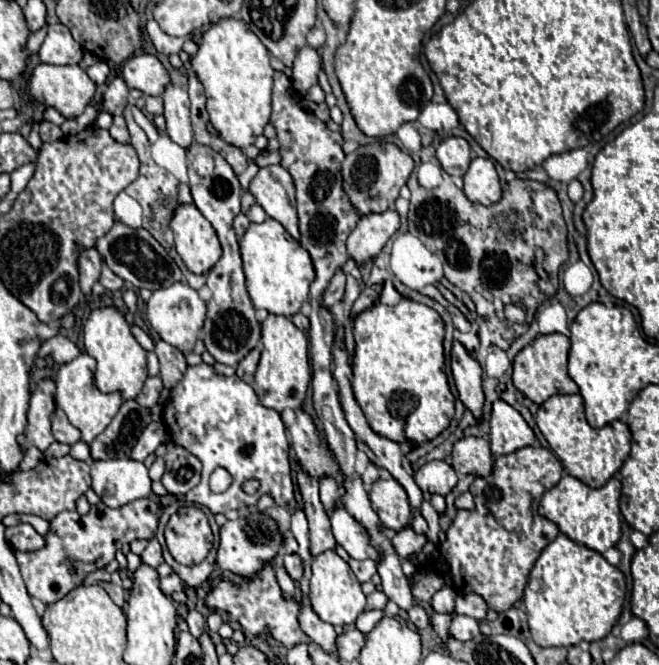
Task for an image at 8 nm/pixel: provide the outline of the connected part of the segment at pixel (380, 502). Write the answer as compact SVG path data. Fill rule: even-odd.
M382 477L370 491L372 509L378 513L384 527L402 531L408 527L412 511L408 509L408 495L392 477Z

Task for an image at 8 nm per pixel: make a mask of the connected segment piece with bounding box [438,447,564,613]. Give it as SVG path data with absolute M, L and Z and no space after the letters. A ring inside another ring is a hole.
M524 447L496 457L492 475L472 481L470 493L476 509L460 509L446 533L446 541L438 545L448 559L446 569L458 593L478 593L498 613L508 611L522 599L532 565L542 549L556 539L554 523L544 521L542 525L548 527L536 529L534 517L542 495L562 479L562 473L562 463L550 449Z

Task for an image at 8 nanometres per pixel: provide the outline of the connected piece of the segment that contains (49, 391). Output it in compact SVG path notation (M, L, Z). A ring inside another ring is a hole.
M42 379L36 385L36 389L32 391L32 399L30 399L30 407L28 407L26 439L30 439L40 451L48 449L48 445L54 441L52 431L50 431L50 417L56 409L54 391L56 391L54 381Z

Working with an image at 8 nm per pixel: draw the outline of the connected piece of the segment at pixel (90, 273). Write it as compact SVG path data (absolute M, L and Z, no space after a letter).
M84 249L84 253L80 253L80 287L84 295L92 293L92 285L98 281L100 277L100 269L102 269L102 257L96 249Z

